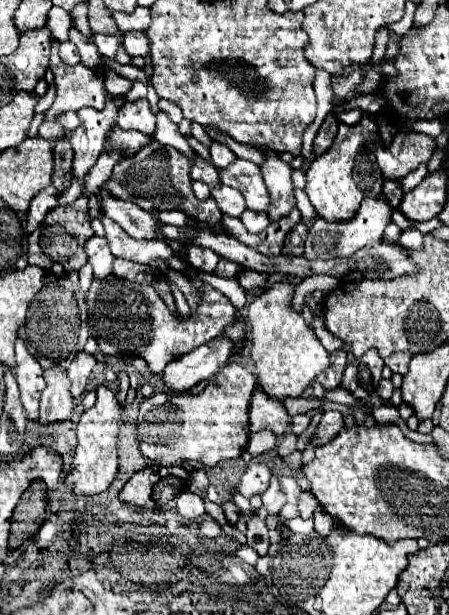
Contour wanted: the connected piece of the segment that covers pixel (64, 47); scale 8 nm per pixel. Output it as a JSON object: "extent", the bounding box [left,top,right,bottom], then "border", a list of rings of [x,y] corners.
{"extent":[59,41,79,65],"border":[[[71,41],[61,43],[59,55],[61,55],[61,61],[67,63],[67,65],[77,65],[79,63],[79,51],[77,51],[77,47]]]}

